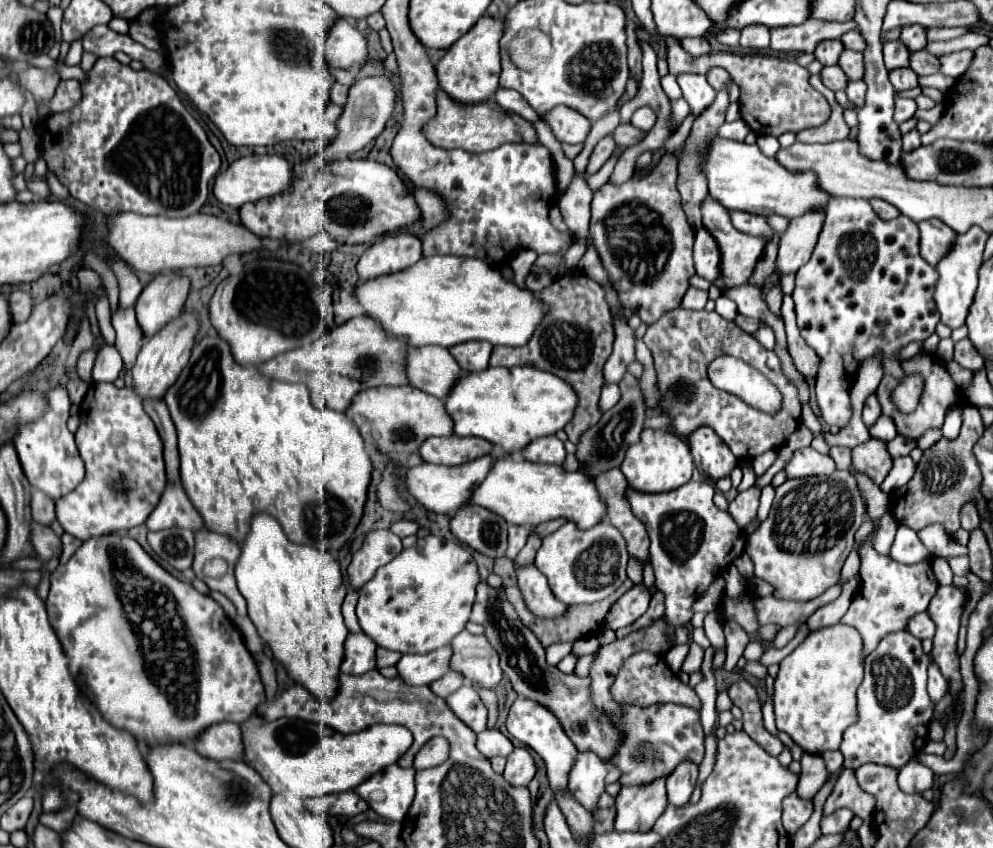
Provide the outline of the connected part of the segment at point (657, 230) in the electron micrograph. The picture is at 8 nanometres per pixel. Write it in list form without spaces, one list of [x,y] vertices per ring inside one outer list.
[[[664,154],[660,162],[646,174],[636,170],[630,180],[622,184],[604,184],[598,192],[594,192],[592,200],[592,220],[590,220],[590,234],[594,246],[610,272],[610,280],[620,290],[620,300],[626,308],[640,306],[638,316],[642,322],[652,324],[656,322],[666,310],[674,310],[680,306],[684,292],[688,290],[688,278],[696,272],[692,260],[692,244],[694,244],[694,230],[686,220],[682,210],[682,198],[676,190],[678,178],[678,162],[674,154]]]

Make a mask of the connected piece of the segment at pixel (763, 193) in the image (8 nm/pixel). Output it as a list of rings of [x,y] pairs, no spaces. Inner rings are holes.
[[[714,138],[706,154],[704,172],[708,178],[710,194],[728,210],[742,210],[760,216],[786,216],[798,218],[808,212],[820,210],[828,204],[830,194],[818,186],[814,172],[792,172],[776,158],[768,158],[756,144]]]

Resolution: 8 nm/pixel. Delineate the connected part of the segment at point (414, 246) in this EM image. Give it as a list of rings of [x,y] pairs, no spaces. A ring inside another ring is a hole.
[[[410,234],[384,236],[360,256],[356,270],[360,282],[366,282],[380,276],[402,272],[414,266],[420,258],[422,258],[420,238]]]

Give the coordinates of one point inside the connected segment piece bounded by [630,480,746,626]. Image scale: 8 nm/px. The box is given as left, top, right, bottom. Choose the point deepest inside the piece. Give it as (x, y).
(692, 541)

